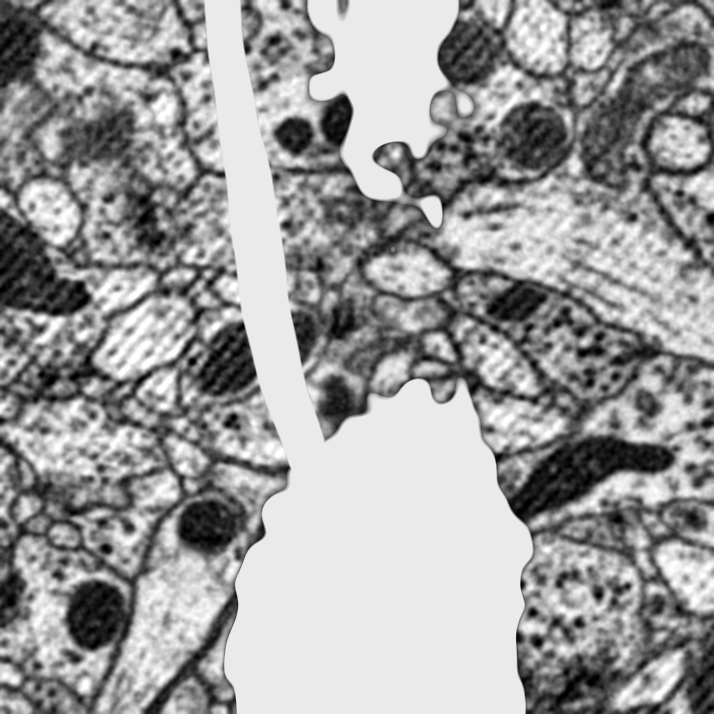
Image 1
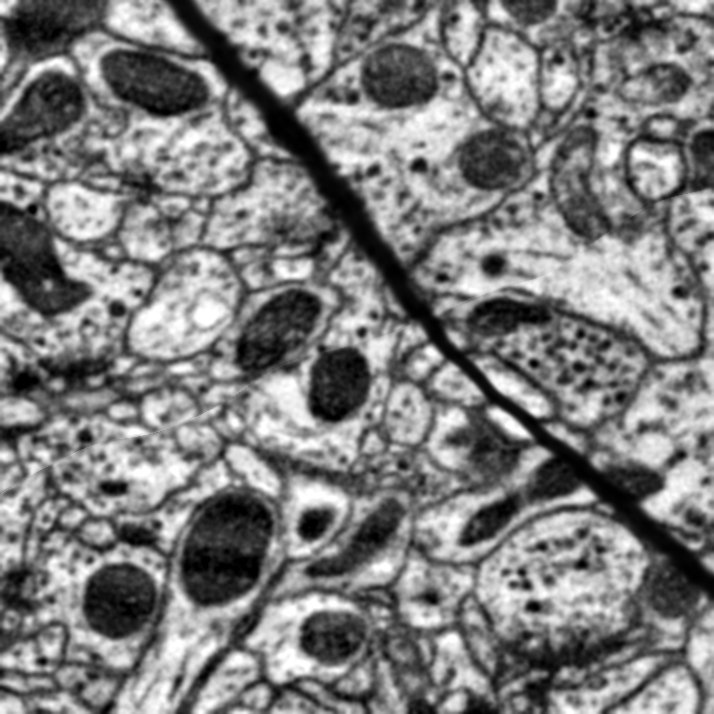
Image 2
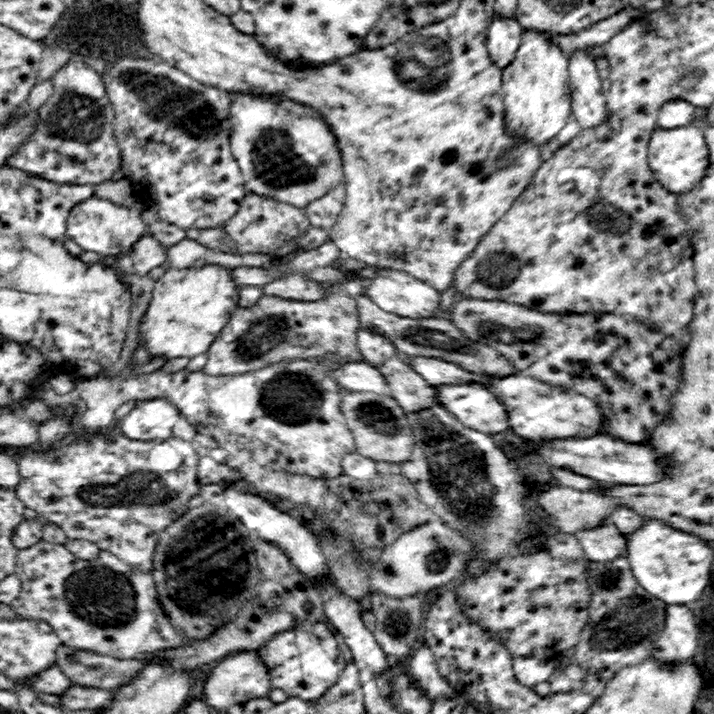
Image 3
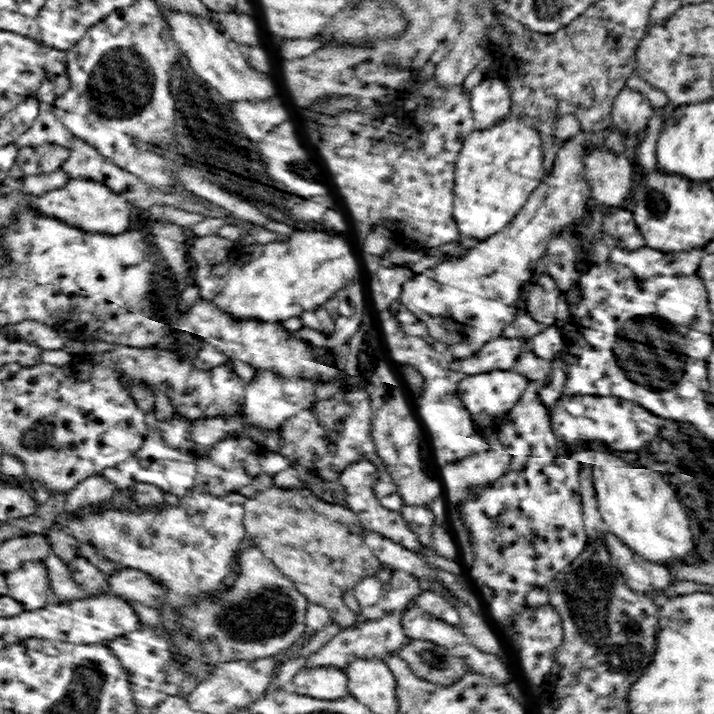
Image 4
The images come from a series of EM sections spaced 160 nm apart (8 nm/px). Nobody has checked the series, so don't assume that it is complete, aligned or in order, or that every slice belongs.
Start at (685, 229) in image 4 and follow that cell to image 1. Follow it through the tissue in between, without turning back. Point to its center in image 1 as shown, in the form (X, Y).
(681, 143)

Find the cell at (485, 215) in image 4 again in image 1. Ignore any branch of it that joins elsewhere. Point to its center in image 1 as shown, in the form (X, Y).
(538, 36)

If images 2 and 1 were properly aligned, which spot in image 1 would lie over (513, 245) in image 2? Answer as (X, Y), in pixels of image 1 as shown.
(557, 225)

